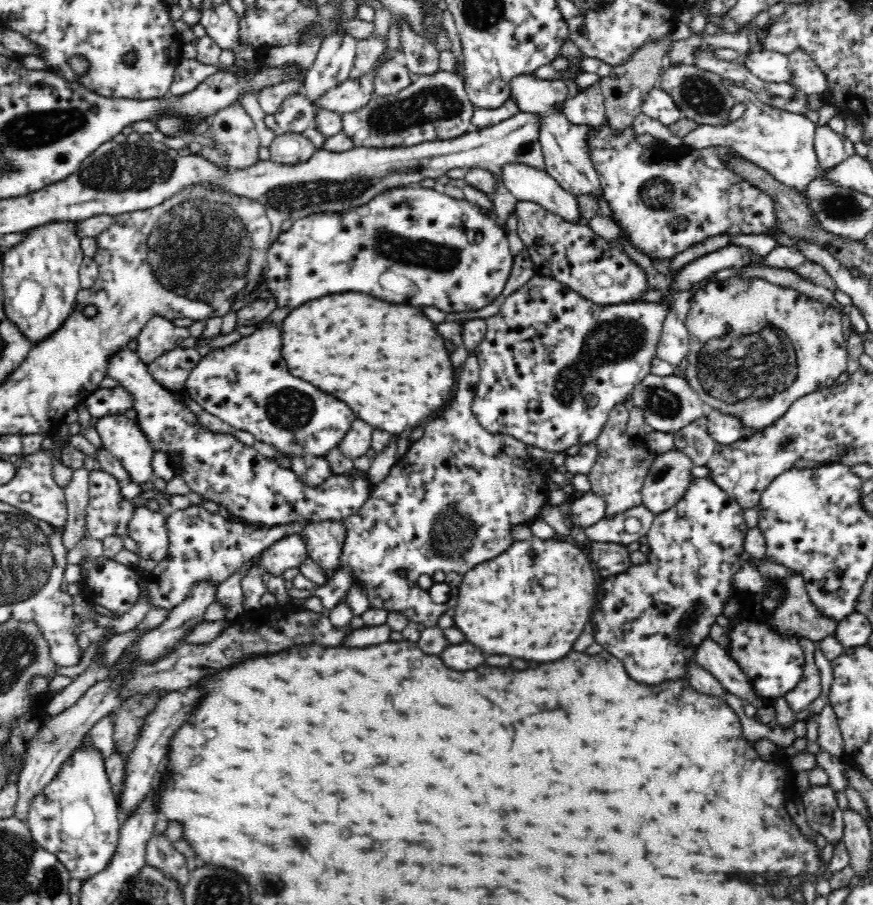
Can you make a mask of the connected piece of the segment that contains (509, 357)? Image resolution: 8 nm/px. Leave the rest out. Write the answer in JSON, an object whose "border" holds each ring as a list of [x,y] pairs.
{"border":[[[535,274],[524,286],[516,289],[502,302],[498,313],[485,319],[488,330],[485,332],[484,340],[478,344],[474,350],[475,357],[478,359],[480,367],[480,378],[477,386],[476,396],[471,404],[474,416],[479,423],[492,434],[504,434],[521,440],[525,445],[531,444],[547,450],[548,452],[566,451],[574,444],[586,444],[595,441],[599,434],[604,430],[608,422],[608,416],[618,403],[623,403],[626,396],[630,397],[636,384],[640,384],[645,376],[650,374],[652,358],[657,354],[657,344],[660,340],[663,322],[668,314],[669,302],[667,297],[662,298],[661,302],[642,301],[640,303],[622,303],[612,305],[599,305],[554,280],[552,277],[540,276]]]}

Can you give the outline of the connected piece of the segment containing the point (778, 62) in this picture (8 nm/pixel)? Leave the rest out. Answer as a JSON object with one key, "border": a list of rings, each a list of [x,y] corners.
{"border":[[[770,50],[748,53],[740,61],[752,74],[766,82],[780,84],[792,80],[788,55]]]}

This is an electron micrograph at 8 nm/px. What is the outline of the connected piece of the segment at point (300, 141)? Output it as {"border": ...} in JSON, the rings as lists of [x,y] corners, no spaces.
{"border":[[[284,133],[276,134],[269,145],[269,152],[272,162],[300,164],[308,160],[316,152],[316,148],[302,133]]]}

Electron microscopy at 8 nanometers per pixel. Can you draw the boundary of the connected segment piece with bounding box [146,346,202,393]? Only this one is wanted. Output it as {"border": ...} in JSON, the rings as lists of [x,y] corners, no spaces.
{"border":[[[178,347],[165,352],[147,365],[150,374],[162,387],[180,393],[192,369],[200,362],[196,347]]]}

